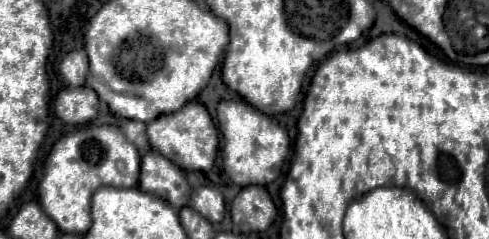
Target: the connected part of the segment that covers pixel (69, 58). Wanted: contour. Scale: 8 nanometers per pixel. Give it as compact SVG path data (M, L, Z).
M71 50L59 64L59 72L69 86L83 86L87 70L89 70L89 62L85 50Z

